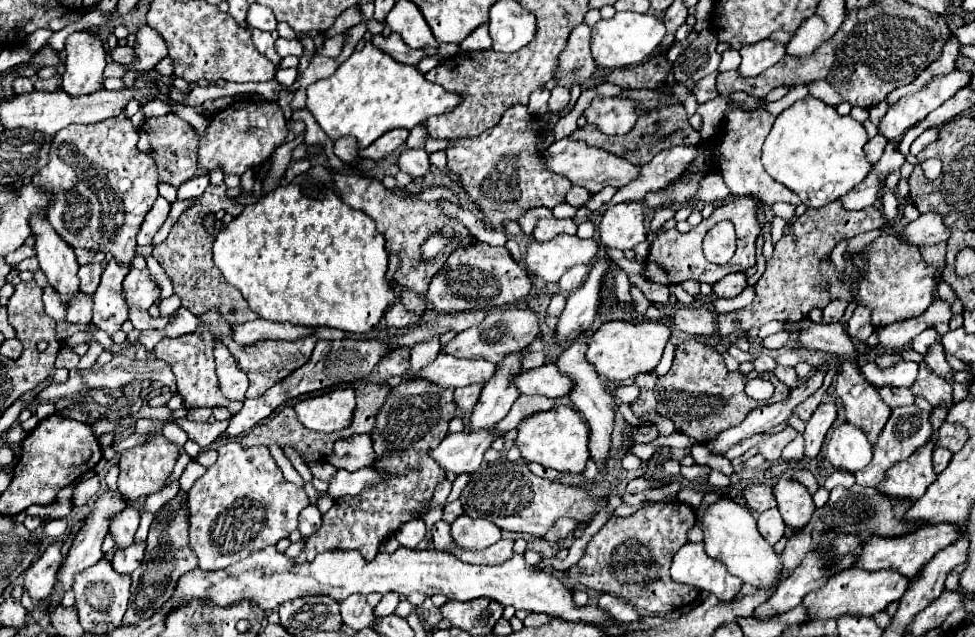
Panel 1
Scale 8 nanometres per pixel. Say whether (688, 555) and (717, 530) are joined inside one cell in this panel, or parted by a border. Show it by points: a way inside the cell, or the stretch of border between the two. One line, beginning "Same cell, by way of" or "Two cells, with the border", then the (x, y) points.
Two cells, with the border (704, 542), (705, 552), (711, 558), (722, 562), (732, 575), (738, 576), (746, 583)

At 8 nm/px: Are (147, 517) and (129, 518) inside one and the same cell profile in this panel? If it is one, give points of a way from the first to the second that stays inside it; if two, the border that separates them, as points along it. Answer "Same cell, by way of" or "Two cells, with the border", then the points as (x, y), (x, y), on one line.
Two cells, with the border (134, 543), (134, 535), (136, 534), (136, 531), (138, 530), (140, 524), (140, 514)

